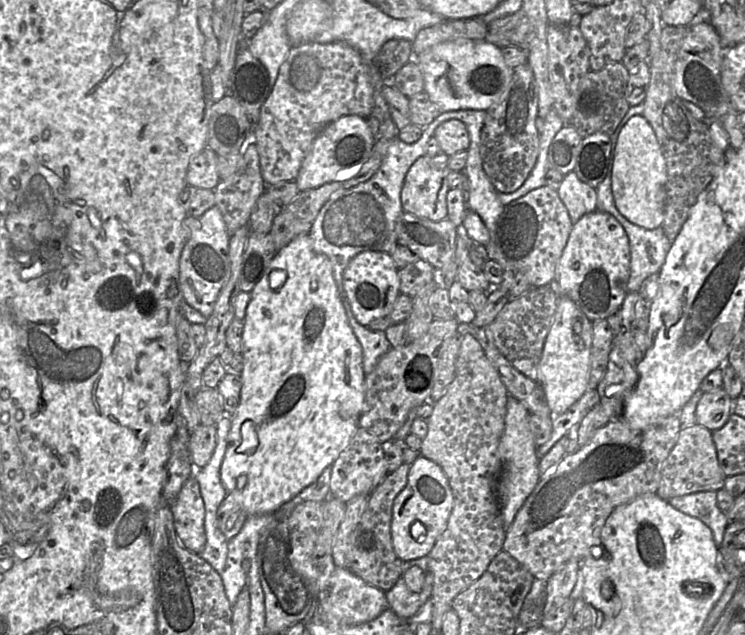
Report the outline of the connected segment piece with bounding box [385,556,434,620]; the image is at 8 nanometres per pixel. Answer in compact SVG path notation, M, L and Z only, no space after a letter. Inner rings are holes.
M427 556L402 562L398 581L385 593L388 608L392 609L401 619L410 619L432 597L433 583L433 574L430 571ZM414 566L421 568L424 572L424 584L419 593L410 591L404 580L404 574Z

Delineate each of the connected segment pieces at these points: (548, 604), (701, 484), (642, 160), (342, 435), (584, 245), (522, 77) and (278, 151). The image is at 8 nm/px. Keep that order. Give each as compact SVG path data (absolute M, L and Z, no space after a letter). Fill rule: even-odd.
M570 559L549 578L546 583L546 601L542 613L559 607L570 597L578 579L582 560Z
M697 423L681 429L662 469L661 481L656 492L661 499L668 501L674 497L719 491L724 488L726 476L719 465L712 433Z
M636 115L622 128L612 172L612 193L617 209L630 222L646 229L662 226L665 219L667 165L649 122Z
M309 234L300 235L293 239L287 246L279 250L271 260L267 270L265 271L262 278L256 284L254 289L251 291L251 299L246 309L246 315L244 318L244 331L243 331L243 358L244 358L244 370L242 372L242 390L241 399L236 412L231 416L232 425L227 438L227 448L224 455L224 459L221 465L221 481L227 491L227 495L233 496L235 501L241 506L243 511L248 515L254 514L265 514L272 513L278 510L283 504L295 497L304 488L314 483L317 478L321 475L323 470L332 465L341 452L348 446L351 439L355 435L359 426L359 418L362 412L362 406L365 397L365 374L363 371L363 353L362 347L357 337L355 336L352 327L349 324L349 320L346 315L345 308L339 296L338 288L333 276L333 266L330 259L322 254L318 253L313 249L312 242Z
M597 209L572 225L557 265L555 292L573 300L592 322L607 319L621 307L628 293L630 262L629 238L625 229L613 215Z
M529 63L513 68L509 87L499 100L486 110L480 135L480 155L487 177L499 193L511 193L520 188L533 169L539 153L539 133L536 128L538 94Z
M342 41L293 46L261 107L255 129L255 144L265 183L295 181L320 131L342 116L358 115L367 119L374 105L373 94L369 67L355 48Z

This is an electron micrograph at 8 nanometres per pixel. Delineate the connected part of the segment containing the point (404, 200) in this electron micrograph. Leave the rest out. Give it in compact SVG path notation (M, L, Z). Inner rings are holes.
M419 157L408 170L401 191L401 203L405 212L419 218L440 221L447 218L448 169L438 169L430 161L430 157Z

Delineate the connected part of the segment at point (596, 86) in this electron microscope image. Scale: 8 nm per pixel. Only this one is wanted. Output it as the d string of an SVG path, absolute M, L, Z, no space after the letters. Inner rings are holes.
M621 62L609 63L600 71L589 71L580 81L575 113L570 121L583 138L596 132L611 135L628 112L626 88L630 73Z

